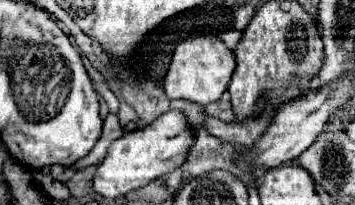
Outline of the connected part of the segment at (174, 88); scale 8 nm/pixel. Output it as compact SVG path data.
M215 34L195 36L177 44L163 88L169 98L185 98L185 100L207 106L221 98L221 94L229 86L233 72L235 72L235 52L227 48L219 36Z

